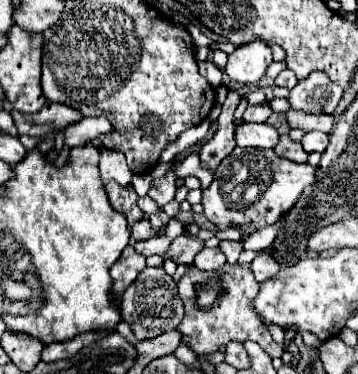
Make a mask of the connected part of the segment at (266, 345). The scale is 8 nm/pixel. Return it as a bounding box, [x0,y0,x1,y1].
[177,264,283,358]

